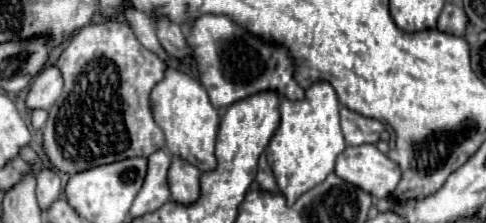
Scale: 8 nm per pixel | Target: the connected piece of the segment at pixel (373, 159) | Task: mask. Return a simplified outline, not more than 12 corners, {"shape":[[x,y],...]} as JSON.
{"shape":[[375,144],[347,146],[335,174],[375,198],[387,198],[399,166]]}

